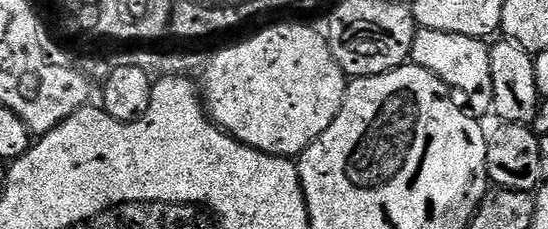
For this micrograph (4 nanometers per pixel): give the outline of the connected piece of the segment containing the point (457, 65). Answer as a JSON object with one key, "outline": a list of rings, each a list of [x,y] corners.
{"outline":[[[426,27],[415,33],[409,58],[412,66],[422,67],[439,77],[454,92],[462,91],[469,98],[467,107],[474,116],[489,115],[493,110],[493,86],[491,85],[490,44],[483,39],[463,37],[459,33],[432,31]]]}

